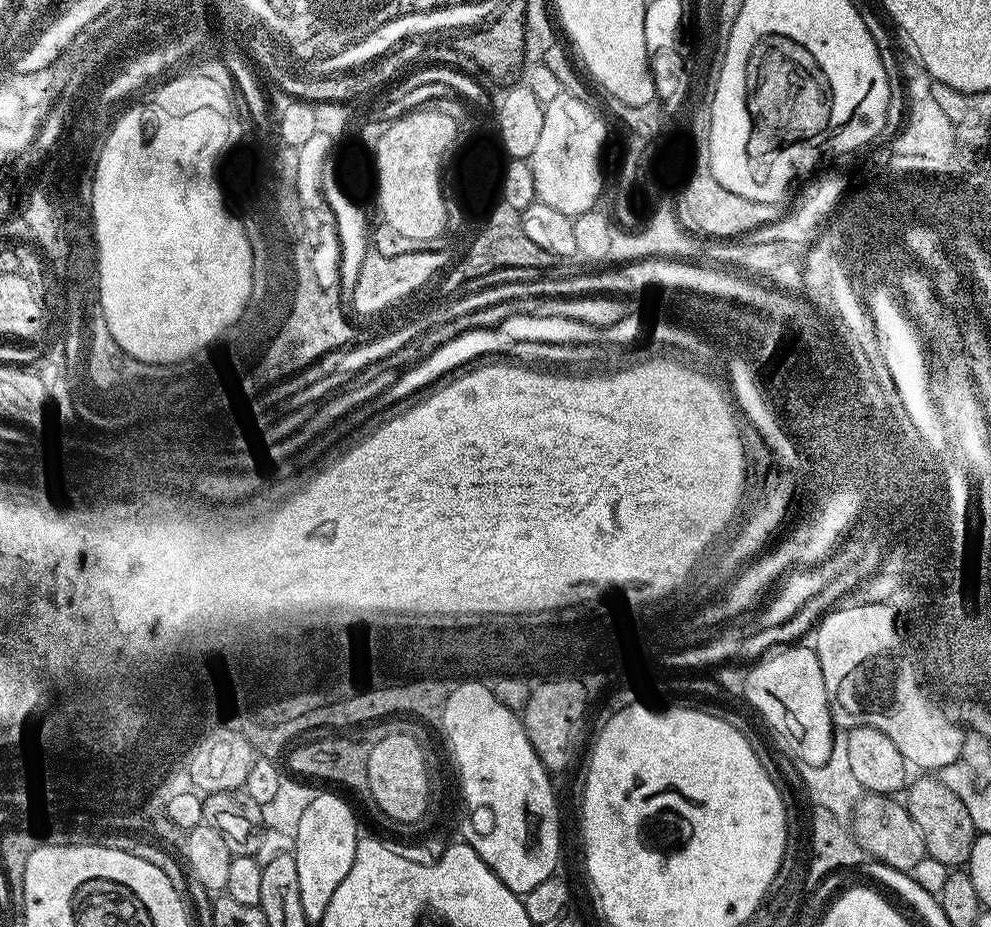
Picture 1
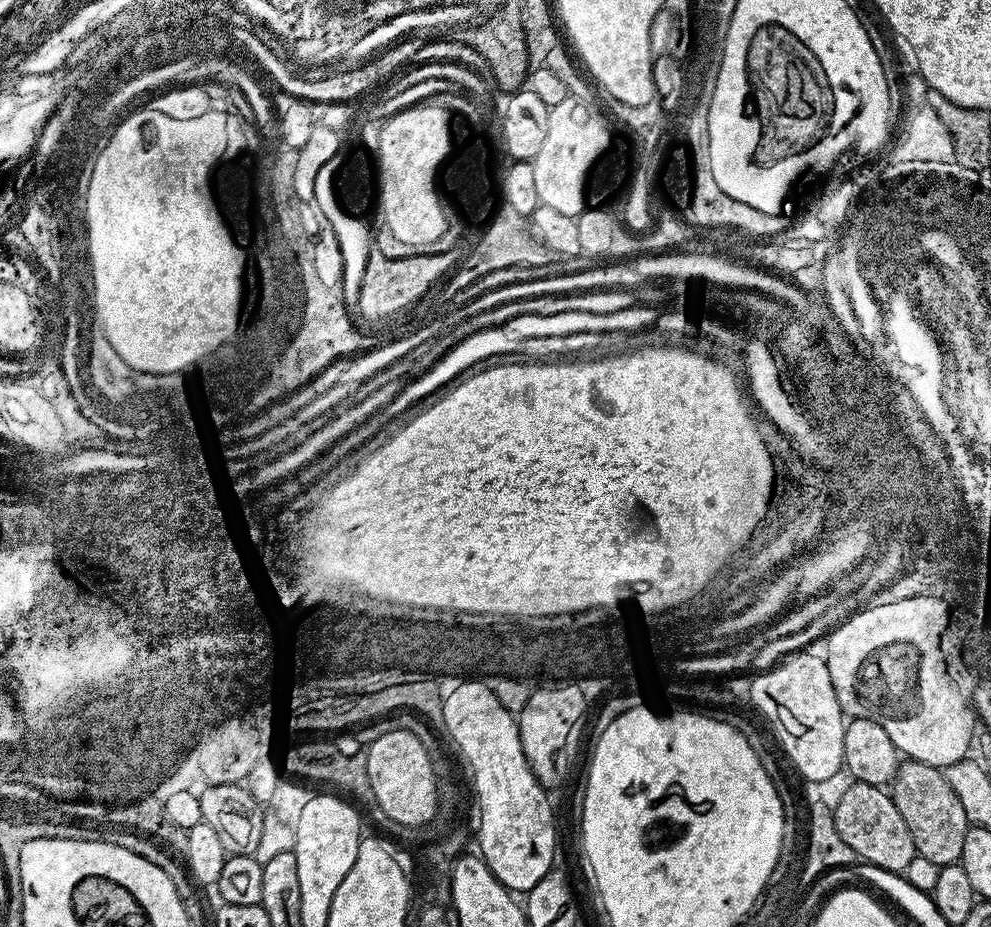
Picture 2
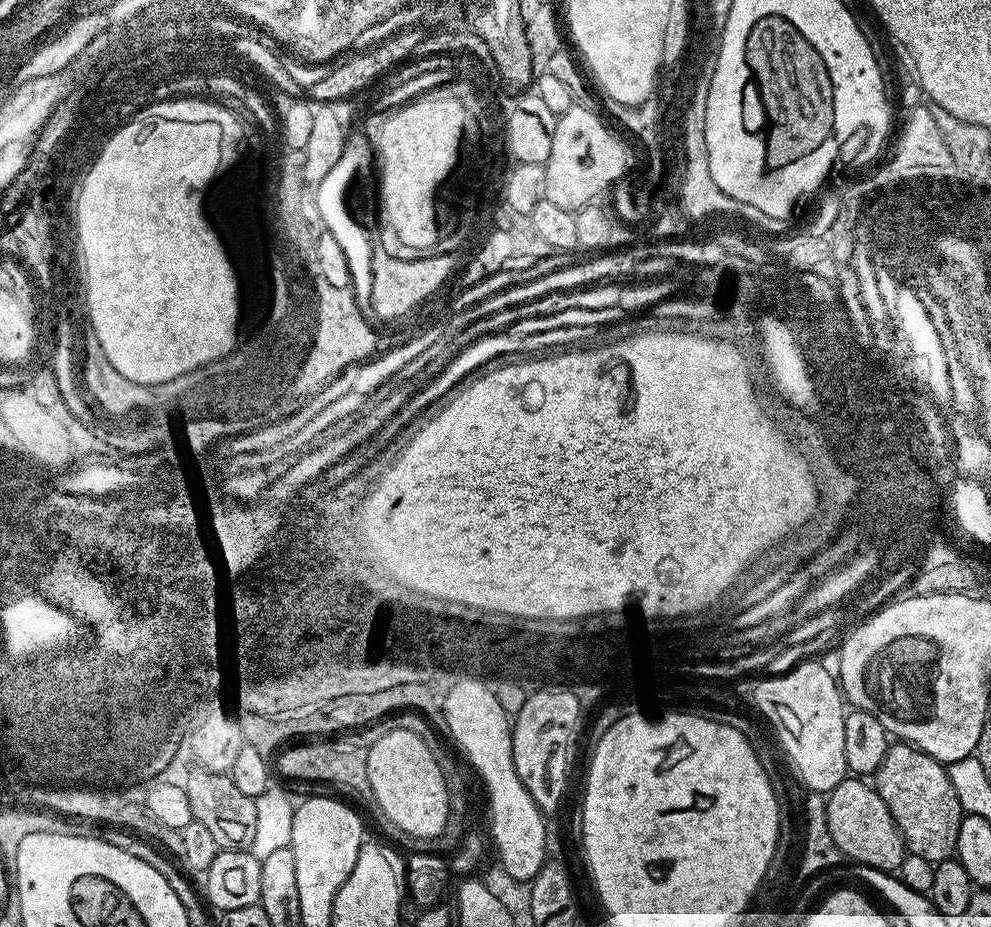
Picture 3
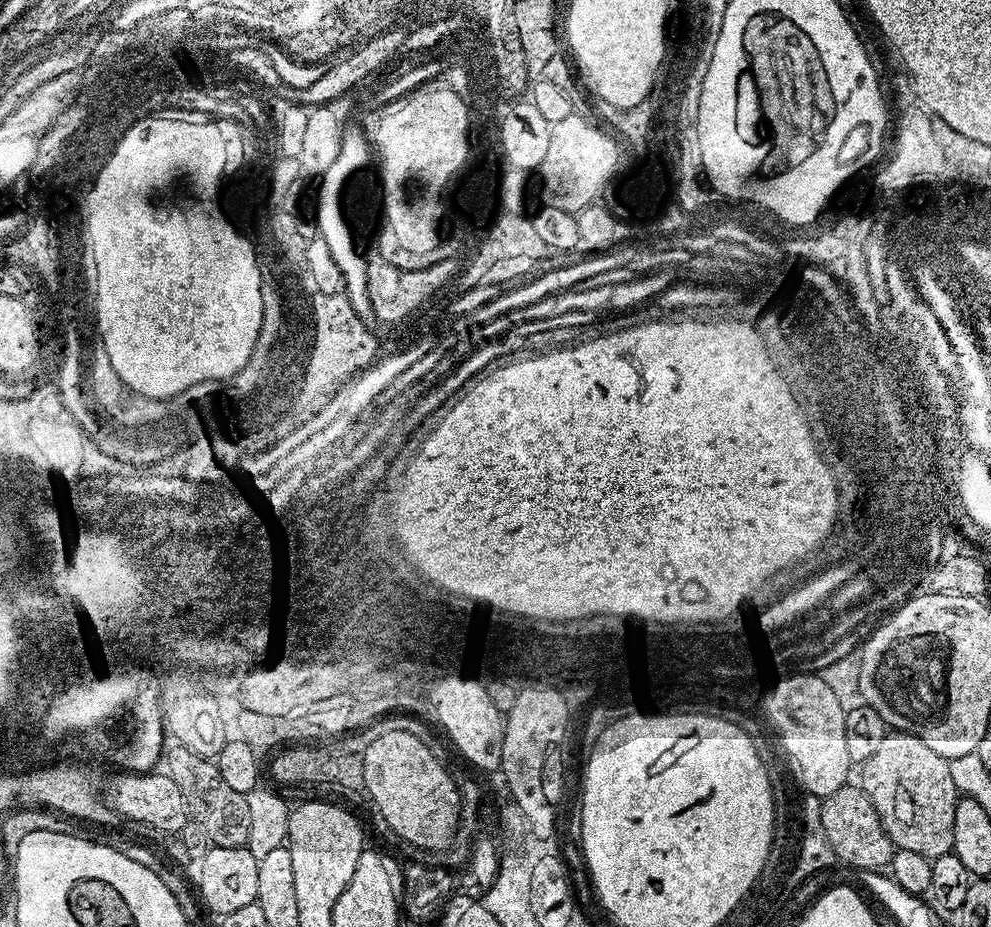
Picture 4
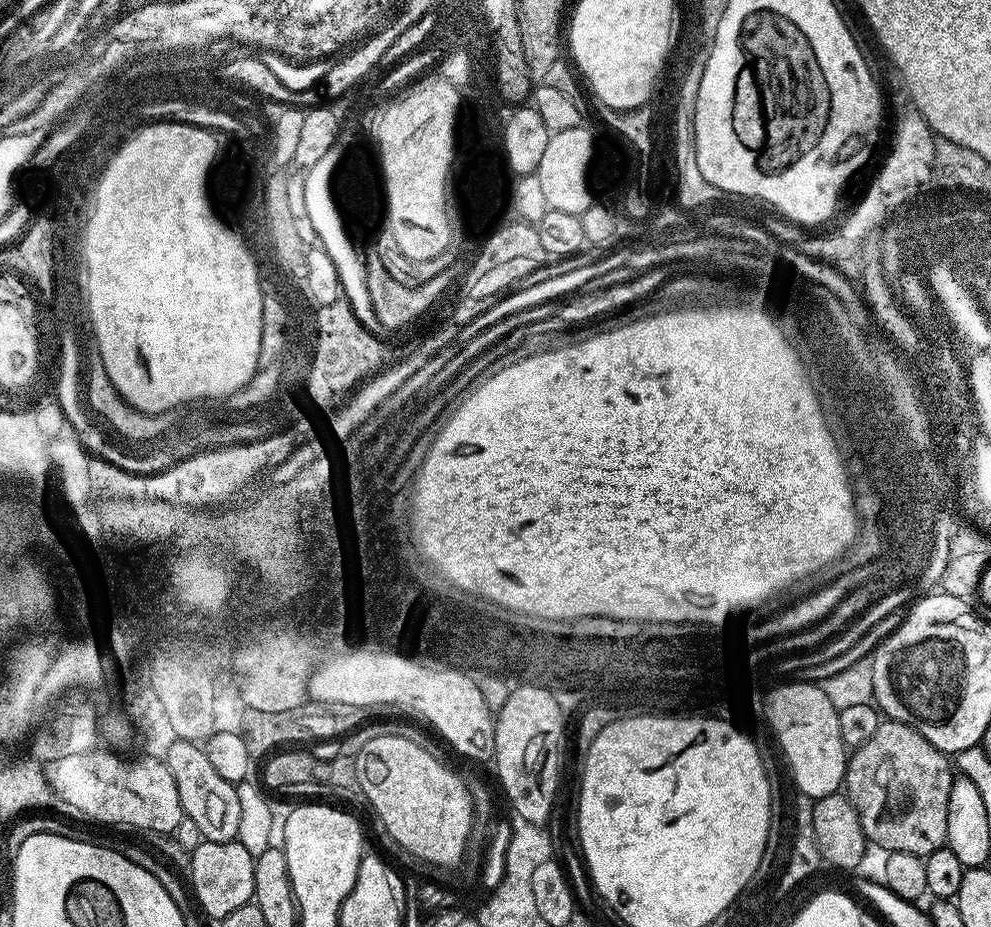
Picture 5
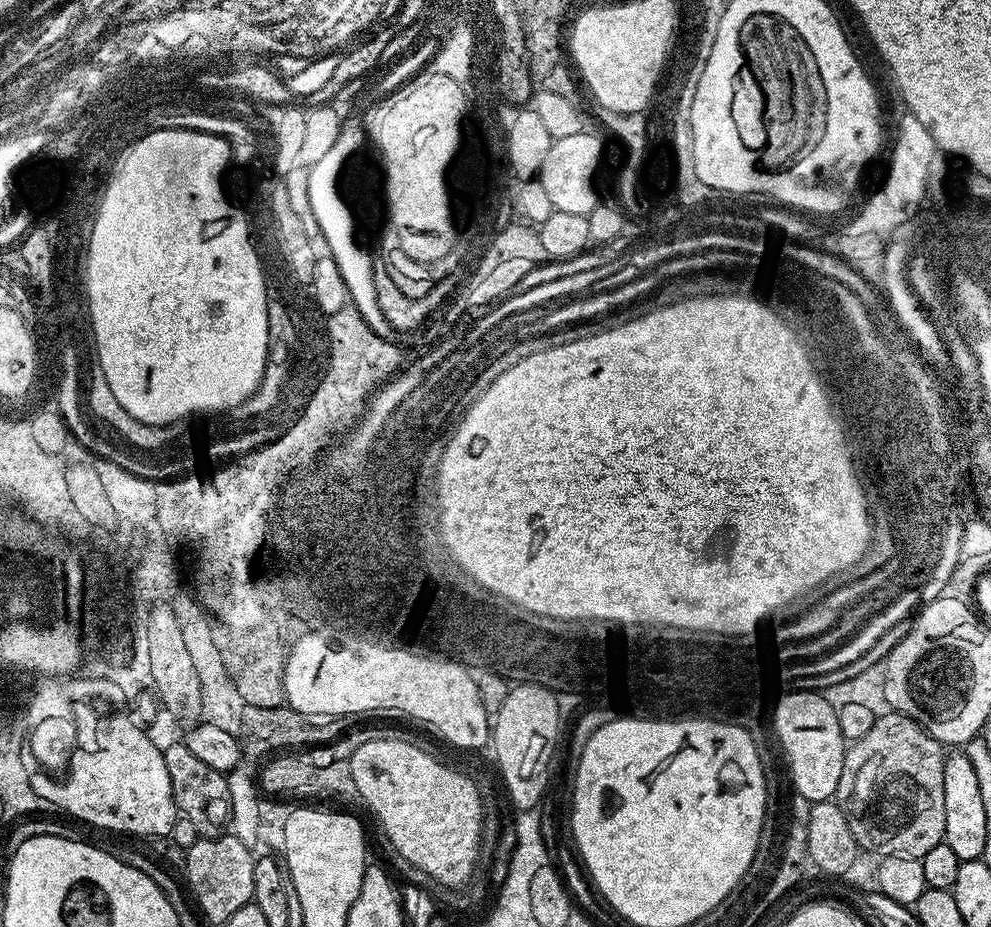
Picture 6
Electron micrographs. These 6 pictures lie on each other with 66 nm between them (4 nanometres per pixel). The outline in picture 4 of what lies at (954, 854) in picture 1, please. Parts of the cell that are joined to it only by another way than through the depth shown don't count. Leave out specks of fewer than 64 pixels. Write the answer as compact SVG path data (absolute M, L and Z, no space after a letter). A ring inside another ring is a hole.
M889 731L878 750L859 769L858 784L869 796L886 832L896 848L922 854L927 860L952 851L954 810L958 789L950 778L948 760L942 758L922 738L911 732Z

